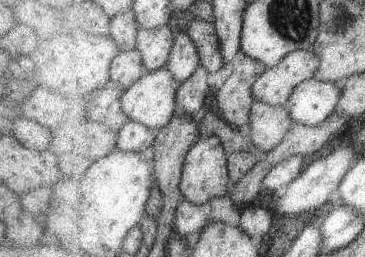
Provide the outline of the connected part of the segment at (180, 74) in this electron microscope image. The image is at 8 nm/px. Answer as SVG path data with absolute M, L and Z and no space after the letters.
M188 32L177 34L173 41L171 57L167 63L167 70L172 72L175 80L182 84L189 80L201 66L199 51Z

